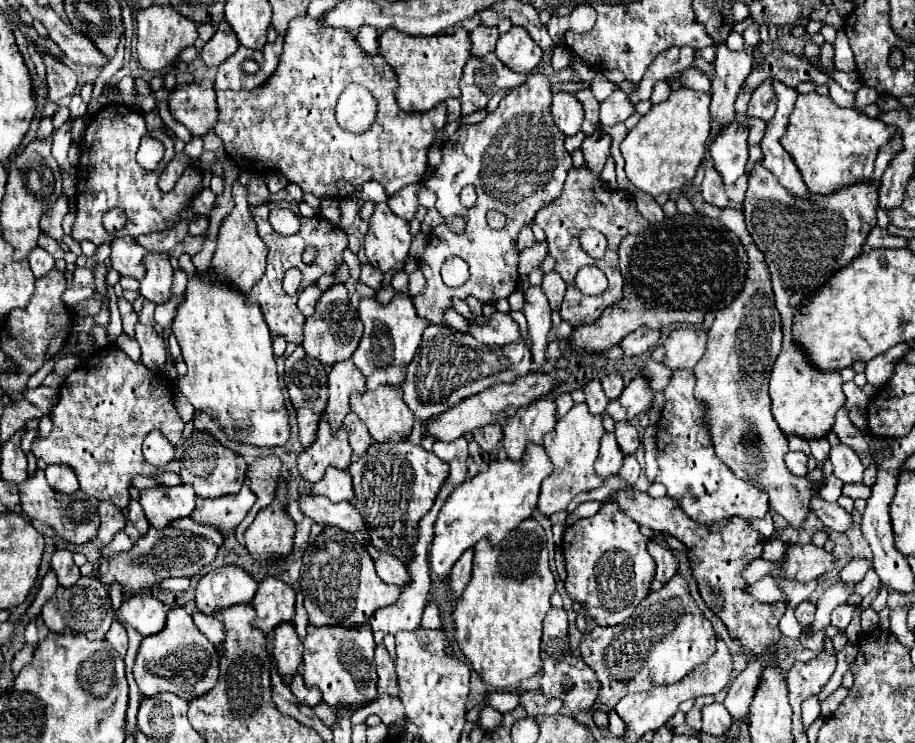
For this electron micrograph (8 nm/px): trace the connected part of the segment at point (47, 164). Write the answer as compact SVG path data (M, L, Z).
M35 139L25 151L13 155L9 163L9 181L7 191L1 203L1 225L3 239L13 245L15 261L25 261L33 247L37 247L39 237L39 219L53 207L53 203L61 197L61 175L55 157L51 155L51 139L39 141Z

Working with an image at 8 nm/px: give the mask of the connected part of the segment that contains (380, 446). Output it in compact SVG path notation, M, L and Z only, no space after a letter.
M403 439L403 441L371 443L369 451L351 463L349 473L353 477L353 489L355 489L353 507L361 513L365 525L371 525L369 533L371 533L373 545L381 551L397 555L403 561L409 559L413 555L411 547L417 541L417 523L433 507L437 491L441 489L441 483L445 483L449 475L449 465L437 455L433 455L431 451L425 451L423 447L417 447L409 443L407 439Z

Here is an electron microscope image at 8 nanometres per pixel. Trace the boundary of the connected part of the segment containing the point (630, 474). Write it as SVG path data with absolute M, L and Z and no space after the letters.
M633 455L625 457L625 461L623 461L623 467L621 467L621 473L619 473L619 477L621 477L623 481L627 481L627 483L633 487L633 485L637 483L637 479L639 479L639 473L641 473L641 467L639 467L637 459L635 459Z

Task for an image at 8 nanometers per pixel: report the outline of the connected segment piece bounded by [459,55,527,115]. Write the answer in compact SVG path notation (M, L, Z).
M495 55L471 57L461 77L461 113L469 115L487 105L503 87L519 87L527 75L509 71Z

